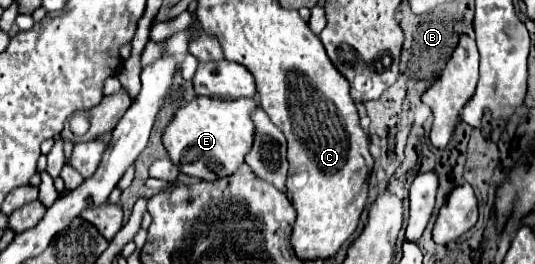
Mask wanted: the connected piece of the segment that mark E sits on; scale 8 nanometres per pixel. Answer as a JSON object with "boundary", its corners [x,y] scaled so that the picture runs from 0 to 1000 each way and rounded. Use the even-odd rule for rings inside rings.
{"boundary":[[[370,364],[366,379],[344,394],[310,477],[303,515],[318,606],[336,636],[336,652],[378,682],[407,682],[437,659],[456,621],[456,598],[471,561],[479,508],[471,417],[482,409],[486,386],[475,371],[404,379],[389,364]]]}

